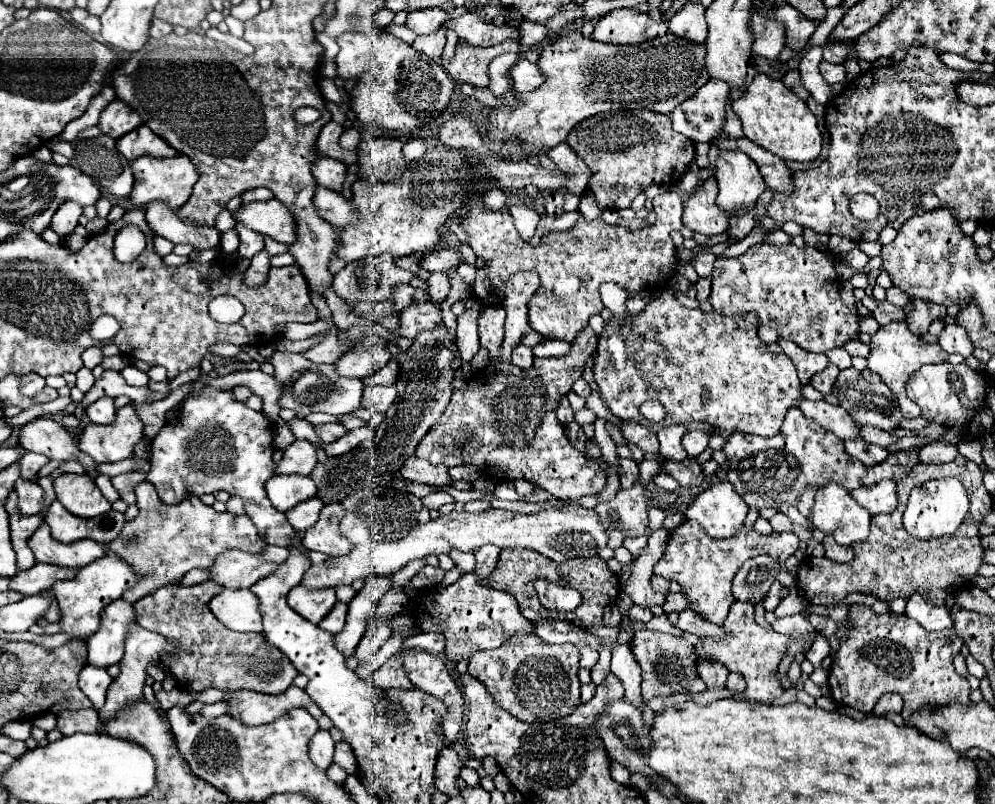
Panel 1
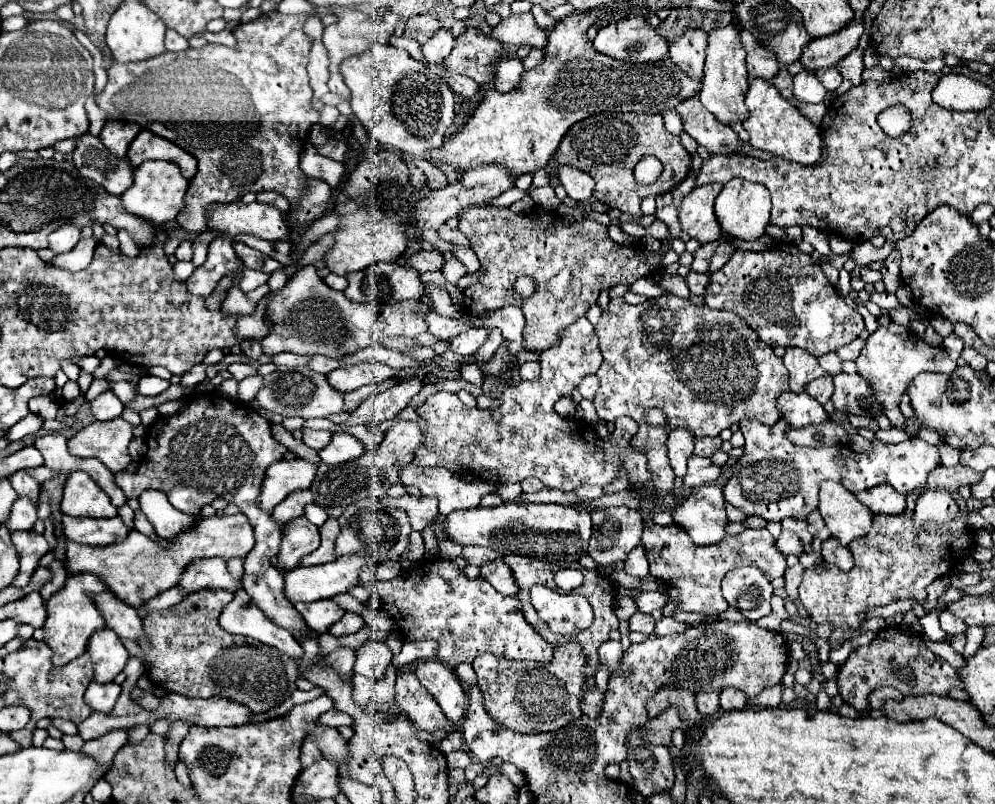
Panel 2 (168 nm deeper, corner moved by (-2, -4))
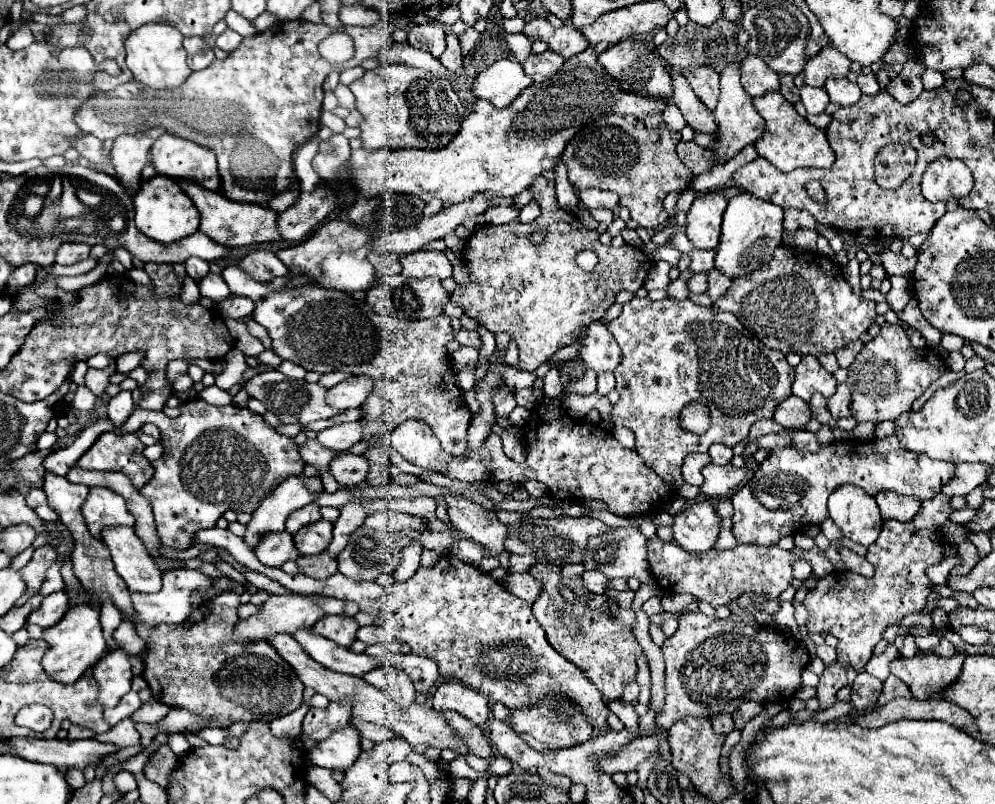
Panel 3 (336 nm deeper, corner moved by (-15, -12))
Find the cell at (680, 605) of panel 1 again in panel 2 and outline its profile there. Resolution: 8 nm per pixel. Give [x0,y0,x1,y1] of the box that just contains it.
[635,592,667,614]

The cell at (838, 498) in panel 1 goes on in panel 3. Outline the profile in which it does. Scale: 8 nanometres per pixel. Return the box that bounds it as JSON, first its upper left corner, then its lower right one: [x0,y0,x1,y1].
[828,486,882,546]

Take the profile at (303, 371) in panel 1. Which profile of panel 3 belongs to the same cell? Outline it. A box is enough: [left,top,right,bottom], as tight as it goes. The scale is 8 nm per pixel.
[244,370,342,426]

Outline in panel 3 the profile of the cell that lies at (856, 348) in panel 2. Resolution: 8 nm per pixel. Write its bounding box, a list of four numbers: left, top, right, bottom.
[836,340,864,368]

